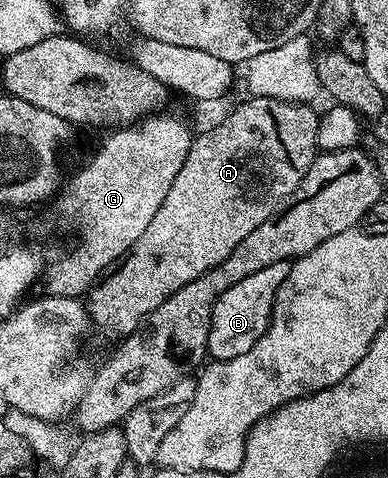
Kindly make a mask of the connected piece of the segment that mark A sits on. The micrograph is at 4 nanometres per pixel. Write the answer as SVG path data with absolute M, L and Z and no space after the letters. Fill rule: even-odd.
M258 96L247 99L242 101L221 124L206 129L201 136L199 133L193 139L190 150L186 154L186 162L182 162L182 170L178 170L170 190L166 193L166 199L162 202L162 206L158 206L153 220L150 221L150 226L146 226L146 231L138 237L138 242L134 242L134 246L130 246L128 253L120 257L115 267L105 272L87 293L86 307L89 321L95 327L97 324L98 327L104 328L106 335L116 336L115 338L129 336L135 328L143 324L151 312L158 310L158 306L162 306L162 302L166 302L166 298L170 298L170 294L174 294L174 290L182 290L182 286L186 286L186 282L194 282L194 278L206 274L206 270L210 270L214 266L218 266L218 262L222 262L222 258L227 258L230 250L234 250L234 246L238 246L238 242L242 242L242 238L247 238L254 230L258 230L258 226L262 226L262 222L266 222L266 218L279 212L290 198L290 194L294 194L294 190L300 185L302 178L306 178L306 170L310 170L310 166L316 161L318 155L316 147L316 131L320 125L318 112L315 112L312 109L314 107L307 103L292 103L278 98Z

